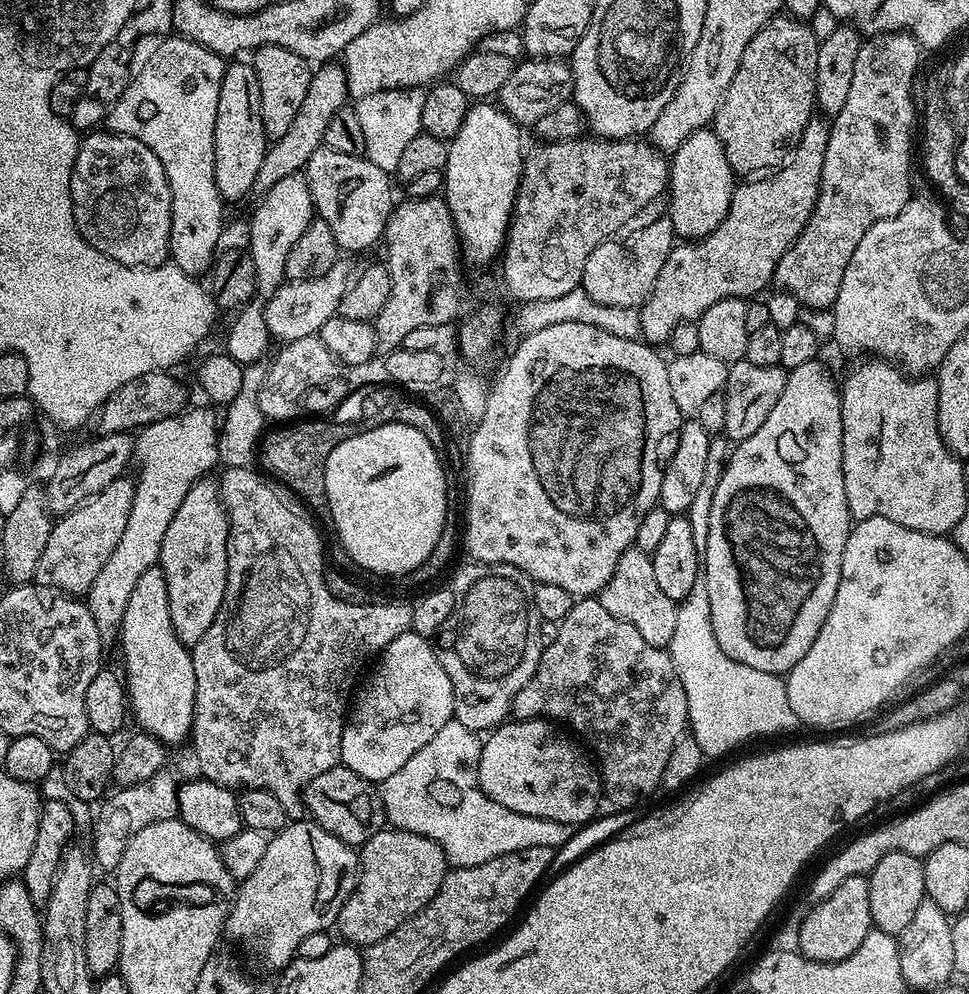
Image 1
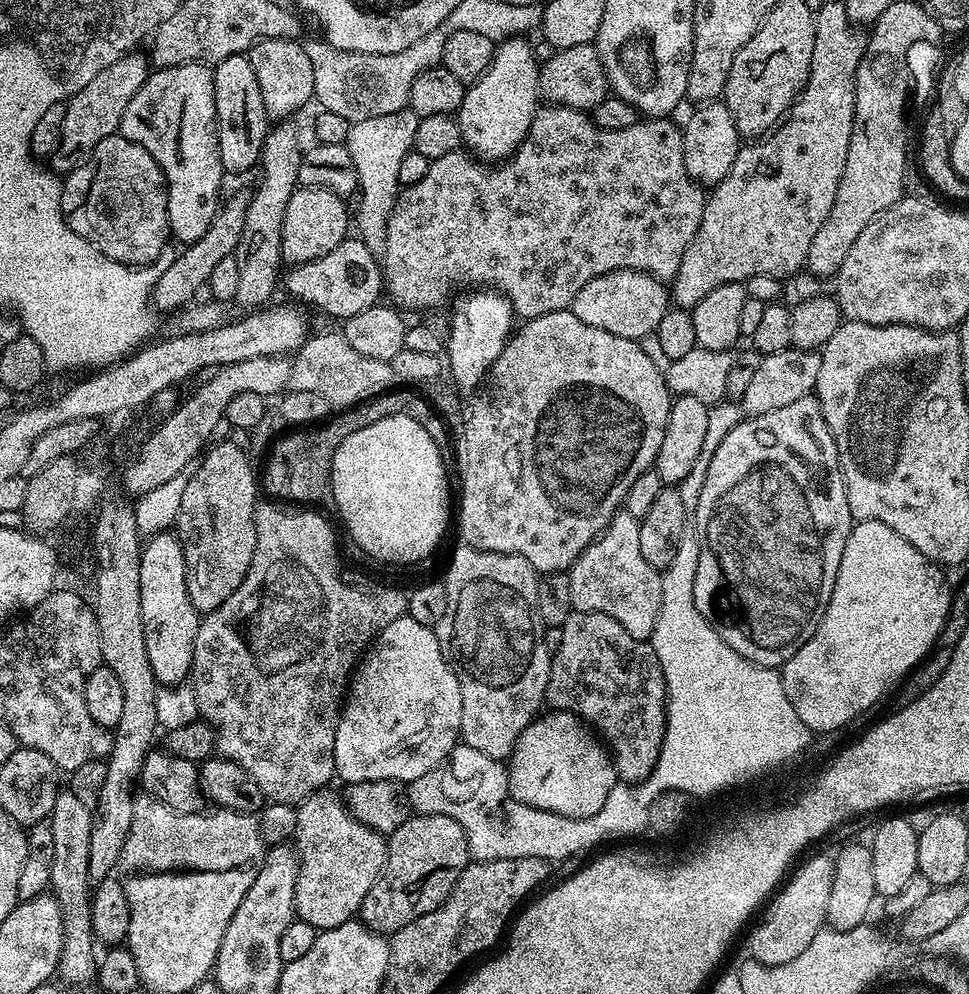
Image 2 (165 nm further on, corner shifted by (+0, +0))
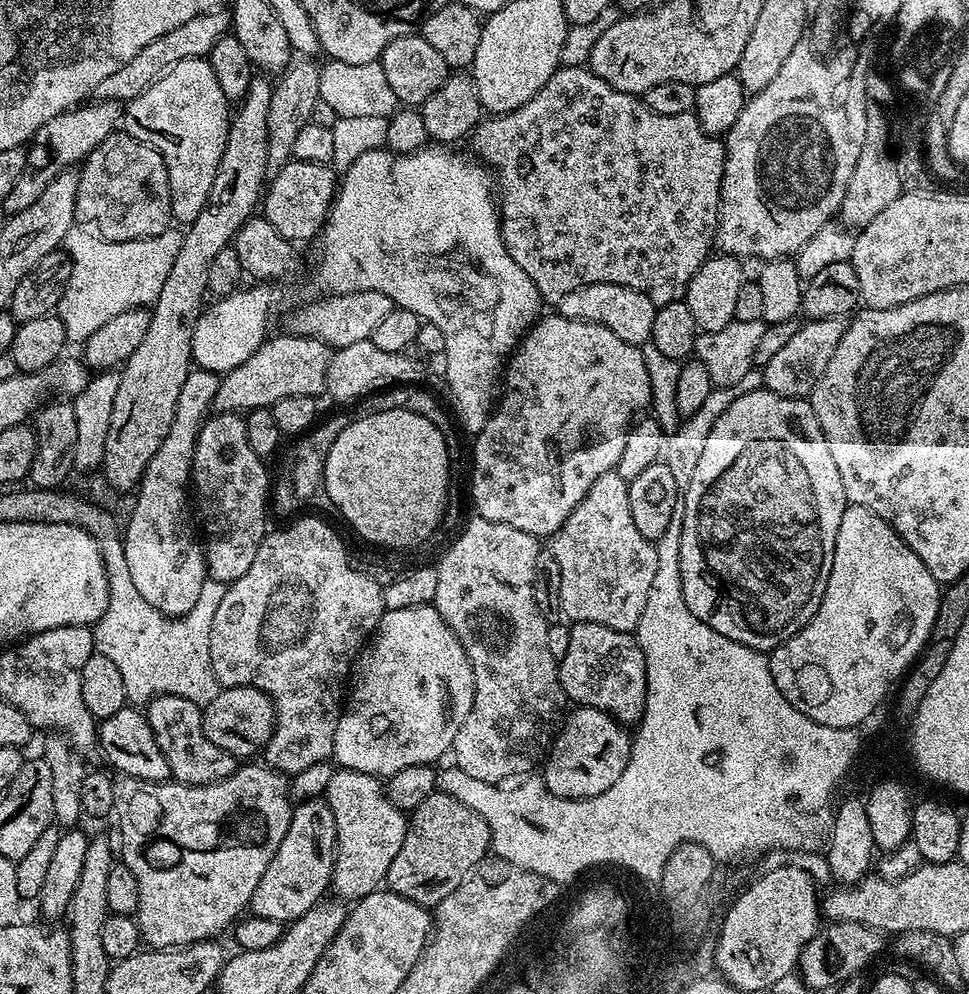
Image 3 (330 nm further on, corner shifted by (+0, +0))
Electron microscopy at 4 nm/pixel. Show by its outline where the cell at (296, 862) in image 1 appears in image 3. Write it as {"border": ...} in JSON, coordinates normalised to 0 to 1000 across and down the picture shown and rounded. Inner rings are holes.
{"border":[[[348,772],[344,776],[333,804],[337,805],[341,815],[345,815],[347,832],[347,866],[343,872],[342,896],[355,907],[373,905],[399,886],[402,867],[407,867],[411,855],[415,855],[415,843],[419,843],[421,821],[400,805],[393,782],[360,773]]]}

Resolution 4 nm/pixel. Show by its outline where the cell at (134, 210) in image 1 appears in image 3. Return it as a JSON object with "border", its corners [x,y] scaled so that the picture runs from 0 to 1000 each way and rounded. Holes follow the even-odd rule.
{"border":[[[119,131],[90,158],[80,169],[82,183],[78,197],[79,226],[90,227],[99,236],[118,244],[154,240],[165,237],[179,224],[175,203],[175,183],[167,155],[155,145],[142,143],[133,133]]]}

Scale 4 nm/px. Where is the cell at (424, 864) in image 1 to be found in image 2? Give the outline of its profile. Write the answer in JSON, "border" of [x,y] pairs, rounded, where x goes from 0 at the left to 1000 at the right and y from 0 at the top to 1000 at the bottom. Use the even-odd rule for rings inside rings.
{"border":[[[432,819],[422,820],[411,835],[407,835],[399,842],[400,861],[396,864],[396,874],[392,882],[382,891],[382,899],[374,903],[374,911],[369,919],[370,925],[379,934],[393,940],[404,940],[415,936],[415,932],[423,932],[427,924],[436,924],[444,915],[448,915],[469,895],[473,883],[483,874],[485,858],[481,845],[481,835],[460,819]]]}

